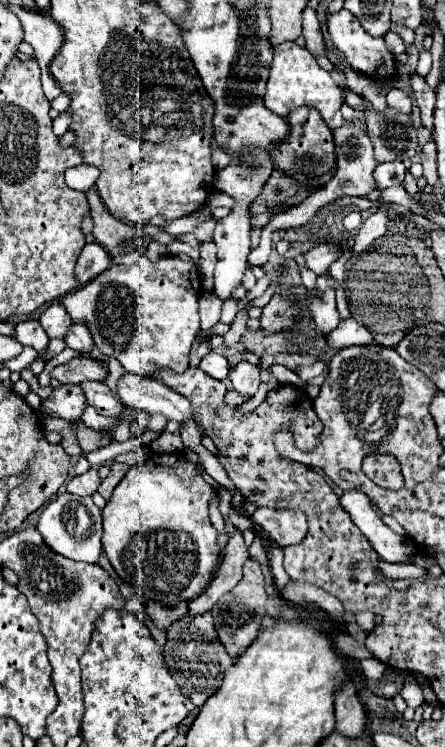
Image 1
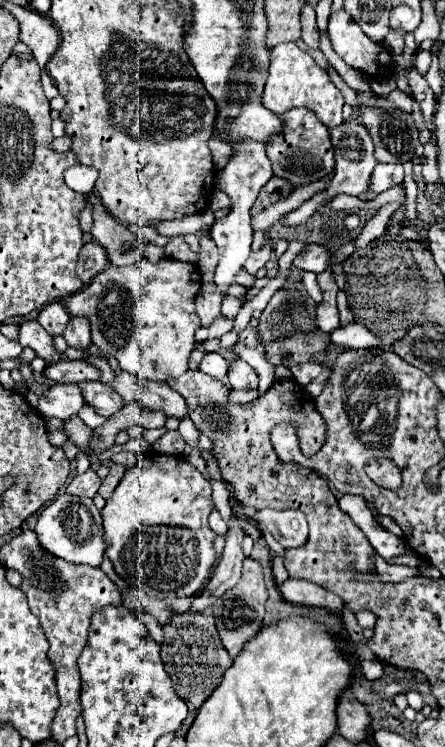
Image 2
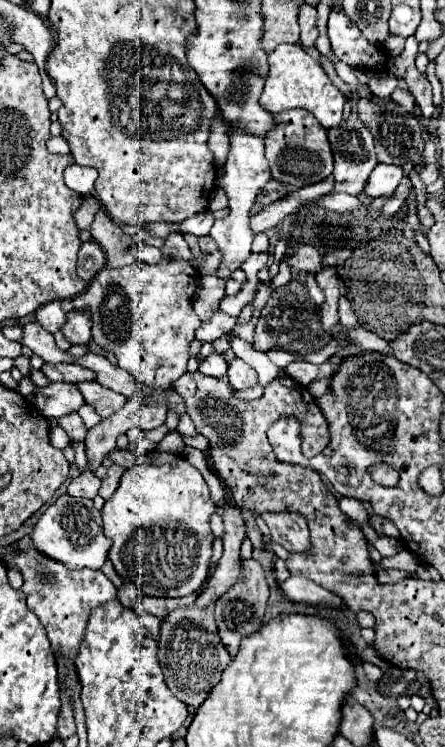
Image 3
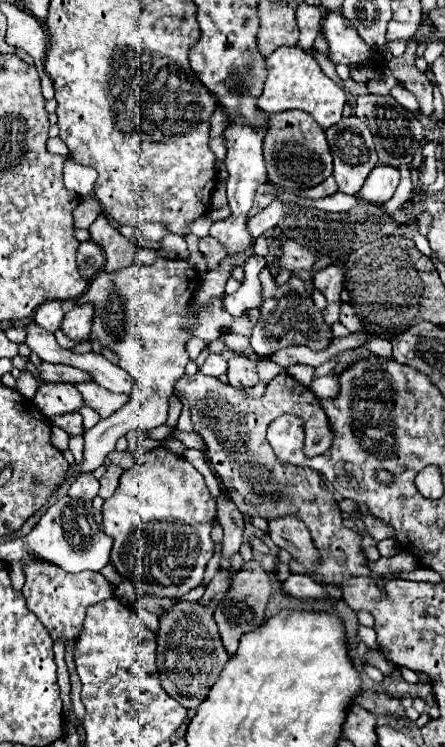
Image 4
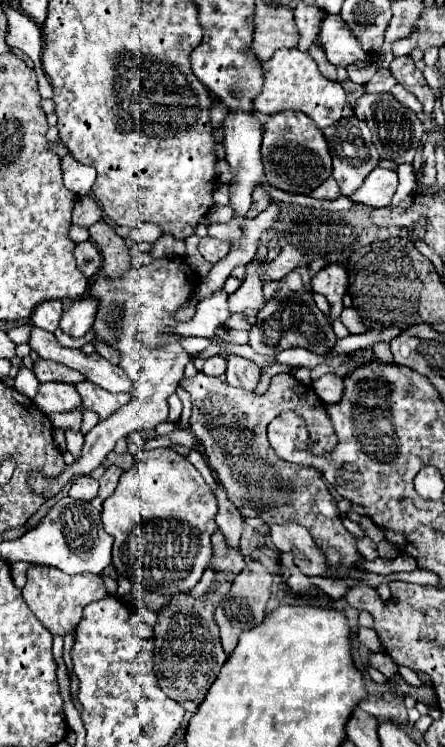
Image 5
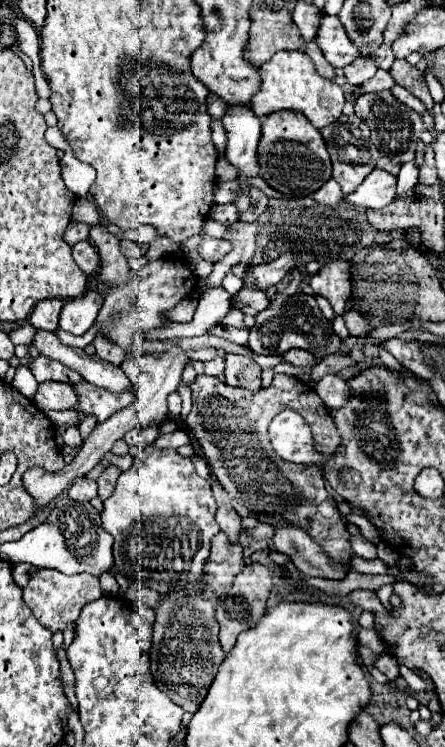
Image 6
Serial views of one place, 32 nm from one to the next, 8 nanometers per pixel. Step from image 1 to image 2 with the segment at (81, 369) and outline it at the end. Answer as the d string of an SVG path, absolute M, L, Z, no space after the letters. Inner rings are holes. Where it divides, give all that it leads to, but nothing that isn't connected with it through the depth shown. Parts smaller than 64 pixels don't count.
M80 358L80 360L70 360L70 362L58 362L46 368L46 376L50 380L56 382L72 382L72 384L80 384L86 380L100 380L100 370L90 364L88 360Z

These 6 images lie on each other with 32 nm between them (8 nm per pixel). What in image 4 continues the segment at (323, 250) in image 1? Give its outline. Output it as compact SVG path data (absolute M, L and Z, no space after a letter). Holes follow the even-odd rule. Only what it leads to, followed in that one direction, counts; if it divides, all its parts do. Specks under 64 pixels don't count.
M288 240L284 244L284 254L282 258L276 262L278 268L286 268L286 270L312 270L316 264L318 256L312 248L304 248L292 240Z

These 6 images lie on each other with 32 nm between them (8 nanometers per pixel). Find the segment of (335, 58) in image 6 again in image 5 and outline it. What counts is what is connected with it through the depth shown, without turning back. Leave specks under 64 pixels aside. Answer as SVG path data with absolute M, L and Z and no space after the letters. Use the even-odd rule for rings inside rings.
M326 14L320 28L320 42L334 66L348 66L356 60L368 60L370 54L338 14Z

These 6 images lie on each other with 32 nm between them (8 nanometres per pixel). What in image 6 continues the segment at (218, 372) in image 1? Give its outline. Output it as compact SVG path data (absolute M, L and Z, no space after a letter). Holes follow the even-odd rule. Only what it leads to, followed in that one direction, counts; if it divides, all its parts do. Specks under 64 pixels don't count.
M216 356L214 360L206 362L204 364L204 372L206 374L212 374L212 376L222 376L224 374L224 358L222 356Z

